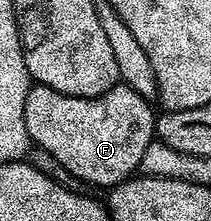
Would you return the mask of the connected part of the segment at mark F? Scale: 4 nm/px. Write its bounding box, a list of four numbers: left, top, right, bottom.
[24,84,155,187]

